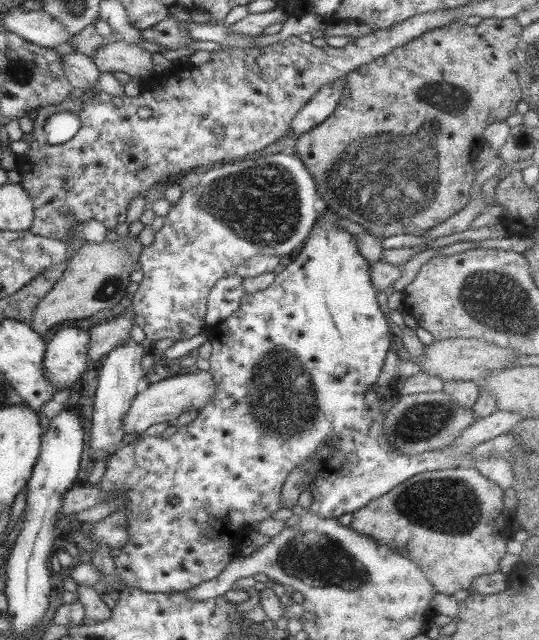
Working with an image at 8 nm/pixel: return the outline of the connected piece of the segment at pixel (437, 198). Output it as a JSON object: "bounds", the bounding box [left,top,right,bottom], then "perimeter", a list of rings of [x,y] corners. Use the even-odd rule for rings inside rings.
{"bounds":[294,17,522,240],"perimeter":[[[493,17],[481,18],[474,26],[463,23],[462,20],[435,27],[431,31],[421,33],[419,37],[397,45],[387,55],[371,60],[359,66],[356,70],[345,74],[343,95],[335,106],[333,113],[311,130],[294,137],[295,154],[305,166],[305,170],[312,174],[317,182],[316,195],[318,202],[325,209],[331,211],[337,218],[348,219],[365,230],[368,235],[383,240],[391,235],[407,234],[423,237],[427,230],[458,213],[470,201],[472,193],[471,183],[475,179],[472,163],[476,160],[480,149],[485,146],[483,131],[495,121],[504,121],[509,115],[516,113],[516,104],[520,100],[519,83],[516,71],[519,61],[515,57],[515,46],[520,38],[522,27],[514,18],[497,19]]]}

